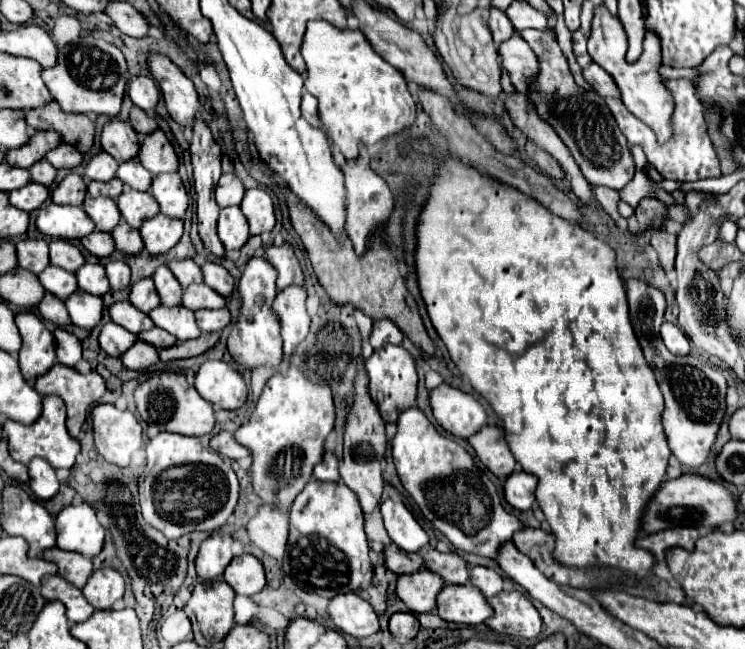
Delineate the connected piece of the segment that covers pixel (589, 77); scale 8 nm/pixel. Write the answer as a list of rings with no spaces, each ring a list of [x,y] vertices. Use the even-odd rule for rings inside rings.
[[[592,63],[588,69],[584,69],[584,77],[598,95],[620,99],[620,89],[616,89],[616,83],[612,81],[612,77],[600,65]]]

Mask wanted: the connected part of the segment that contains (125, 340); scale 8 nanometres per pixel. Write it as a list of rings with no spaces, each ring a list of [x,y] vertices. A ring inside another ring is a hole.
[[[108,321],[102,325],[102,333],[100,333],[100,347],[102,351],[106,351],[110,357],[120,357],[120,353],[124,353],[126,349],[130,349],[134,343],[138,341],[136,335],[128,333],[124,327]]]

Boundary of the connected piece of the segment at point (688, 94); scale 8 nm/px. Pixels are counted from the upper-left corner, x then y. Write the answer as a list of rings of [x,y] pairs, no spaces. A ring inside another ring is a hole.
[[[684,79],[668,81],[668,89],[672,91],[674,103],[676,103],[676,113],[672,117],[674,137],[668,143],[658,145],[654,131],[650,127],[646,127],[640,119],[636,119],[628,109],[610,109],[612,115],[616,117],[616,123],[618,123],[620,131],[626,135],[628,143],[642,145],[648,161],[656,167],[656,171],[664,179],[698,181],[698,179],[706,179],[706,177],[720,177],[720,161],[718,161],[714,145],[712,145],[712,141],[706,133],[706,121],[704,121],[698,91],[692,81],[684,81]]]

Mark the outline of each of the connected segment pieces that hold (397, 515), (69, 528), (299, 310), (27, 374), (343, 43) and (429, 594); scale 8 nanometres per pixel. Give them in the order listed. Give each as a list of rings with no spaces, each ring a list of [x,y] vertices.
[[[386,499],[380,503],[380,511],[384,517],[384,527],[390,539],[404,549],[406,553],[420,551],[428,543],[426,531],[418,525],[414,515],[404,507],[402,501]]]
[[[88,503],[64,507],[56,515],[58,547],[84,557],[96,557],[104,545],[104,527]]]
[[[292,285],[288,289],[278,291],[272,303],[272,311],[280,321],[280,335],[284,341],[284,359],[288,359],[292,355],[292,349],[300,341],[304,341],[310,327],[310,315],[306,313],[306,289]]]
[[[22,311],[16,315],[16,327],[22,335],[20,349],[20,369],[28,383],[34,383],[36,377],[44,375],[56,361],[54,337],[40,321],[38,315]]]
[[[308,21],[302,57],[308,75],[304,89],[318,99],[322,129],[346,159],[358,157],[360,141],[376,143],[414,123],[416,101],[408,93],[404,75],[372,49],[360,29],[336,29],[326,21]]]
[[[420,569],[420,573],[398,577],[396,597],[404,601],[412,613],[430,613],[436,607],[436,595],[442,587],[444,581],[436,573]]]

